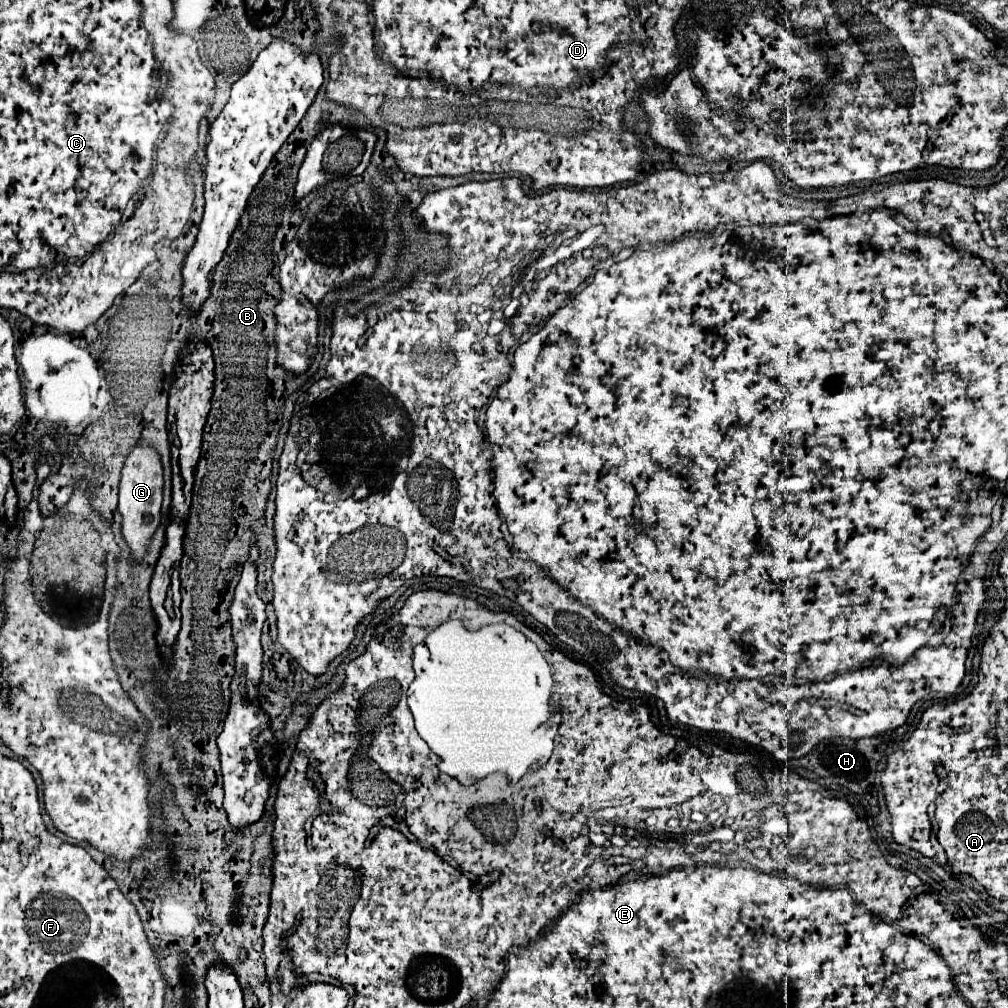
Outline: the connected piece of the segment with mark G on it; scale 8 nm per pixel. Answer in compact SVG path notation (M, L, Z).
M138 445L138 447L130 449L130 453L124 461L124 469L122 469L118 509L122 513L122 535L128 541L128 547L130 547L130 553L134 559L144 557L150 537L154 535L156 527L162 521L162 515L160 515L162 485L164 485L162 475L164 475L162 459L160 459L160 453L156 453L156 449L146 447L146 445Z

